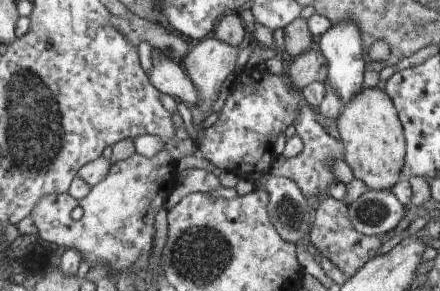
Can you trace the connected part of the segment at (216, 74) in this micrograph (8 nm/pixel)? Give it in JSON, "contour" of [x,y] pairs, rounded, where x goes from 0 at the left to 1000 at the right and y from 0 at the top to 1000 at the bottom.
{"contour":[[[484,120],[448,151],[416,203],[430,265],[452,306],[452,378],[475,388],[502,320],[507,285],[536,247],[539,196],[552,158],[520,155]]]}

